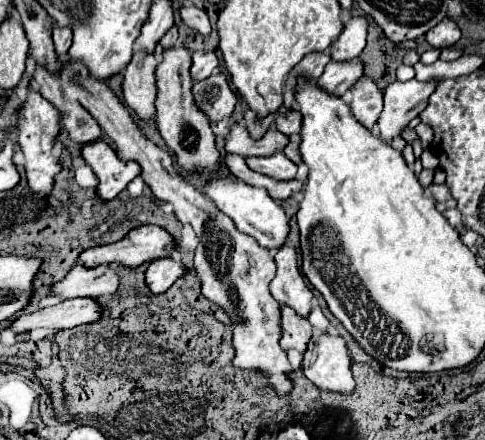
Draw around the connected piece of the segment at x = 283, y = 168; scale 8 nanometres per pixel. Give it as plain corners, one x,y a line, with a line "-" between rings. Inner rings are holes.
274,152
272,156
254,156
246,158
246,164
270,178
276,180
292,180
296,176
296,164
290,162
282,152

